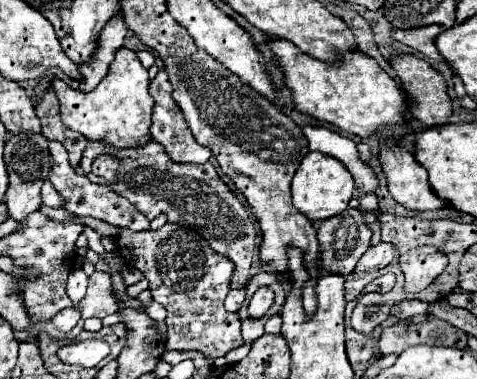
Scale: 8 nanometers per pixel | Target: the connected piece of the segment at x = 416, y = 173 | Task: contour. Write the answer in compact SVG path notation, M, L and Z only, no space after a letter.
M382 145L378 159L388 179L388 191L402 207L410 211L436 211L448 205L448 201L436 197L428 183L428 171L406 149Z

